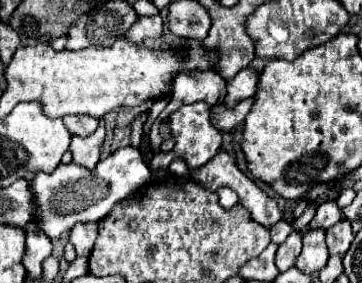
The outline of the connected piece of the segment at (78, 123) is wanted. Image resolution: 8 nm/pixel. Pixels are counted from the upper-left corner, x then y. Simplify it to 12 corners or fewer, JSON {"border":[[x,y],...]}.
{"border":[[66,115],[66,128],[76,136],[90,136],[98,118]]}

